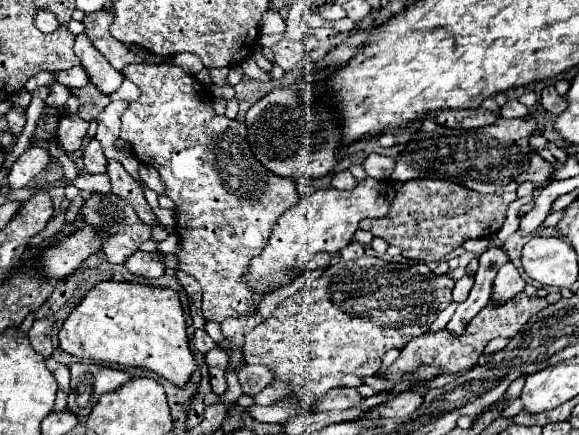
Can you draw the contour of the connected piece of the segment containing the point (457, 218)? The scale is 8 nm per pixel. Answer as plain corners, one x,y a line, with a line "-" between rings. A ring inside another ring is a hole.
536,151
530,155
530,167
524,175
508,183
502,193
494,195
478,195
474,191
464,189
452,181
440,179
414,179
406,181
398,187
392,209
386,217
380,219
364,219
360,229
370,231
374,237
382,237
388,245
396,245
402,249
402,257
416,263
432,263
440,261
452,249
460,247
468,239
482,239
494,235
504,219
510,201
516,199
516,189
522,181
530,181
534,185
546,185
554,175
552,163
540,157

